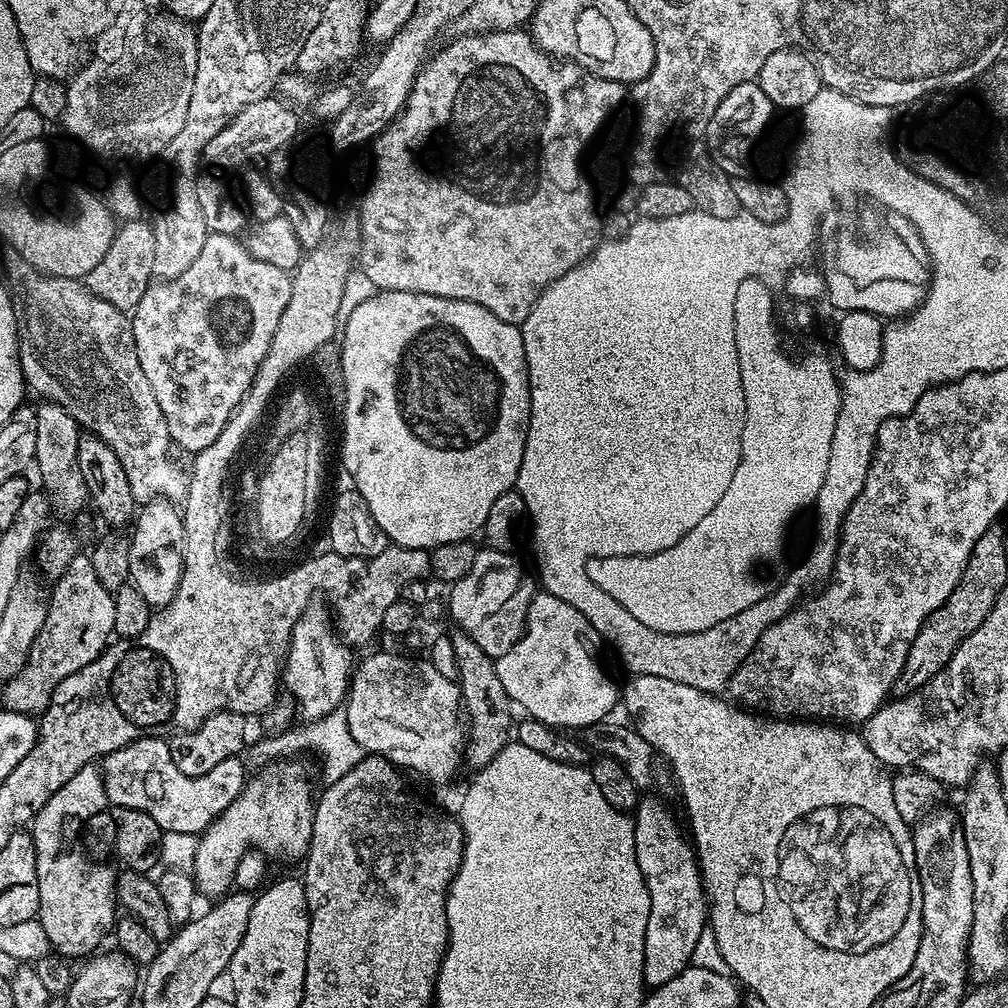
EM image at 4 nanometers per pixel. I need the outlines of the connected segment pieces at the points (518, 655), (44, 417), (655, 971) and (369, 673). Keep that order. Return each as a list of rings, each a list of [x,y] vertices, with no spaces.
[[[537,591],[528,607],[524,633],[506,654],[495,657],[502,690],[506,690],[517,709],[525,708],[531,719],[557,730],[587,730],[593,724],[607,721],[612,707],[618,704],[618,684],[616,688],[600,665],[600,644],[601,635],[570,602]]]
[[[51,402],[41,403],[36,408],[38,418],[38,446],[36,447],[35,471],[40,471],[44,479],[43,489],[50,493],[50,504],[64,516],[72,516],[90,504],[86,490],[86,482],[82,478],[82,470],[78,470],[78,438],[81,427],[76,419],[62,405]]]
[[[641,799],[634,812],[634,846],[638,858],[638,868],[642,870],[642,878],[646,882],[646,890],[650,894],[650,918],[646,918],[646,946],[644,947],[644,983],[649,989],[655,989],[670,978],[678,978],[682,970],[692,963],[694,946],[698,946],[698,938],[709,927],[709,903],[706,899],[704,882],[700,874],[700,861],[696,859],[696,850],[685,825],[676,821],[676,816],[660,800]]]
[[[376,652],[357,663],[343,705],[348,730],[365,753],[386,758],[401,770],[409,768],[432,780],[448,780],[465,763],[466,728],[462,723],[460,685],[434,670],[431,659],[411,660],[396,652]]]

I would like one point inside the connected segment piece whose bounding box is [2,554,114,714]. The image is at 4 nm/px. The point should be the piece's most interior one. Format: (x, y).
(80, 617)

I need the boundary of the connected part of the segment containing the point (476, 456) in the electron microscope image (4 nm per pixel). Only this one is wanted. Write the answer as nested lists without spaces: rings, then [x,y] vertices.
[[[377,291],[376,296],[368,296],[352,313],[347,313],[346,319],[342,324],[342,336],[344,332],[344,344],[339,345],[340,361],[342,362],[342,374],[344,382],[342,391],[344,391],[344,445],[341,446],[340,452],[344,455],[344,468],[348,471],[348,476],[353,480],[355,491],[366,498],[366,506],[370,506],[370,514],[374,514],[374,522],[382,526],[382,530],[388,535],[389,541],[397,548],[423,548],[431,550],[442,546],[446,542],[458,542],[475,537],[483,529],[486,522],[486,514],[490,514],[490,506],[494,506],[497,498],[502,498],[502,494],[513,491],[518,480],[518,470],[522,466],[522,454],[526,450],[526,434],[530,426],[530,398],[533,396],[533,389],[528,389],[528,351],[529,349],[522,342],[520,328],[510,322],[502,322],[486,306],[478,306],[474,302],[462,302],[454,298],[438,298],[434,294],[414,294],[413,292],[381,292]]]

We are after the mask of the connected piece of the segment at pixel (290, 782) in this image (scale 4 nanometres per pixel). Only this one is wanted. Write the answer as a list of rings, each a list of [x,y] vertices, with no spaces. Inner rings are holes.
[[[280,762],[273,767],[277,768],[272,772],[260,772],[253,780],[251,777],[238,794],[238,798],[234,798],[234,802],[226,806],[223,814],[205,832],[199,833],[190,872],[201,897],[223,898],[227,896],[233,887],[239,859],[252,849],[264,853],[268,858],[277,856],[280,860],[296,860],[296,862],[303,861],[308,855],[308,847],[312,841],[316,800],[314,792],[312,796],[311,786],[300,777],[299,770],[291,768],[290,764]]]

